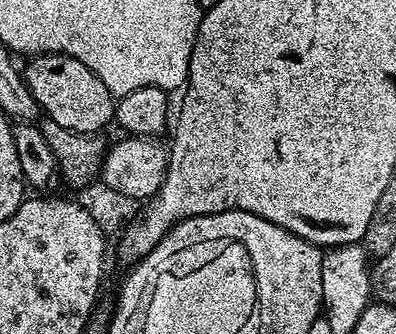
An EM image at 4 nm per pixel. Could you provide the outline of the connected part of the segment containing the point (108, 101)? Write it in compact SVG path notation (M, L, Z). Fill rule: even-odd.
M42 53L31 58L28 70L22 76L28 82L28 90L40 104L43 116L47 120L58 123L58 127L66 127L79 133L99 134L114 121L116 101L110 91L86 63L78 63L78 59L67 57L65 53Z

